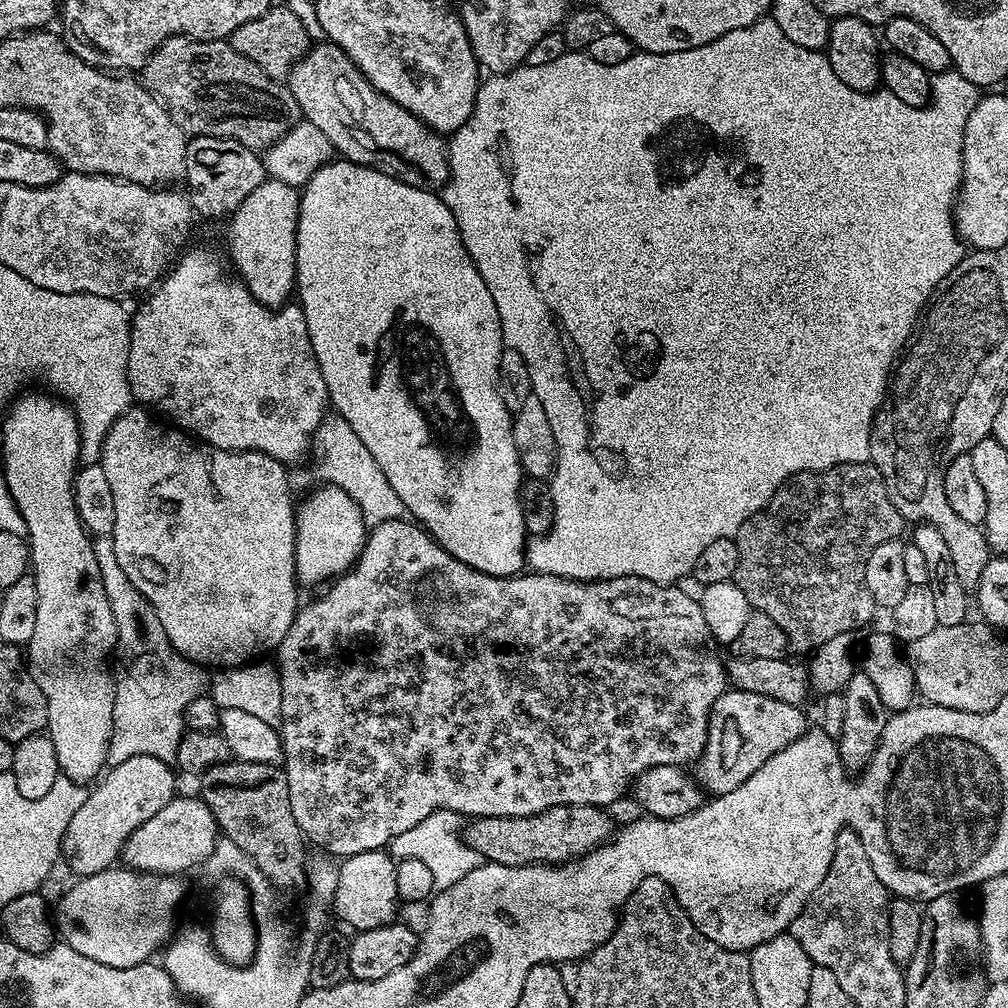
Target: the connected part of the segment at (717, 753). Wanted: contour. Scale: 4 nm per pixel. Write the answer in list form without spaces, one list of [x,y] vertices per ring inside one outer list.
[[[729,690],[714,702],[712,716],[708,719],[708,744],[704,747],[704,752],[698,761],[698,783],[705,793],[713,797],[722,794],[730,794],[730,790],[738,790],[758,770],[767,760],[774,758],[778,750],[790,746],[799,736],[804,735],[806,725],[801,709],[786,702],[778,701],[777,698],[768,697],[766,694],[741,692],[739,690]]]

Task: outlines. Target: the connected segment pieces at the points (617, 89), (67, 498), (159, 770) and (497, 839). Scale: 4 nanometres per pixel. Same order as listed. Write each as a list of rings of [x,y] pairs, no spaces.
[[[770,18],[759,19],[750,28],[730,30],[730,34],[722,34],[704,46],[666,54],[637,51],[626,58],[626,62],[617,64],[594,62],[594,58],[590,58],[584,50],[568,50],[565,53],[565,56],[556,56],[545,64],[528,62],[511,72],[489,75],[481,83],[470,118],[457,132],[451,133],[447,141],[448,182],[442,189],[442,199],[454,214],[462,242],[478,274],[482,274],[482,282],[486,282],[490,298],[494,298],[494,306],[498,306],[505,345],[526,362],[532,382],[532,395],[538,398],[538,402],[542,402],[542,410],[546,410],[546,418],[550,418],[555,444],[552,490],[550,486],[552,529],[541,540],[533,544],[531,541],[527,545],[527,567],[541,576],[560,576],[563,580],[591,582],[636,576],[640,580],[672,586],[691,573],[694,562],[698,562],[698,554],[702,554],[710,542],[733,539],[740,527],[754,513],[761,512],[772,501],[777,488],[791,476],[797,476],[799,472],[824,472],[839,464],[863,464],[869,459],[868,439],[872,433],[872,422],[886,399],[890,373],[902,349],[909,343],[917,327],[918,317],[930,297],[939,289],[942,278],[946,278],[954,266],[958,266],[966,252],[965,245],[954,231],[954,205],[962,175],[964,127],[976,101],[981,99],[982,92],[955,70],[938,72],[932,76],[932,95],[927,108],[906,106],[906,102],[894,98],[894,94],[886,90],[855,92],[834,74],[820,52],[790,44],[785,36],[780,35],[778,26]]]
[[[51,395],[22,396],[7,409],[8,417],[4,420],[2,478],[24,516],[30,564],[38,586],[38,622],[34,622],[32,640],[26,645],[26,660],[31,675],[46,698],[46,734],[54,742],[54,754],[58,754],[61,773],[72,782],[95,781],[109,763],[108,743],[112,737],[116,685],[113,673],[111,676],[104,665],[104,659],[111,648],[113,651],[117,647],[117,643],[114,614],[102,586],[98,558],[94,558],[93,537],[76,512],[72,487],[80,464],[80,421],[67,403],[57,402]]]
[[[135,756],[126,758],[126,762],[121,764],[112,764],[99,777],[97,788],[91,789],[86,802],[72,813],[64,835],[62,856],[65,861],[68,859],[77,877],[93,876],[113,867],[121,859],[124,843],[138,830],[138,826],[142,826],[146,818],[154,818],[154,814],[158,814],[158,810],[177,795],[172,768],[167,760]]]
[[[567,804],[557,808],[547,808],[533,816],[478,816],[472,824],[463,829],[462,839],[485,861],[506,866],[523,864],[567,864],[570,860],[579,860],[587,852],[593,852],[611,841],[614,835],[612,820],[603,807],[594,804]]]

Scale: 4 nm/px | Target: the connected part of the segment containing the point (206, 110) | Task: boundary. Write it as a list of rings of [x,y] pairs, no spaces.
[[[227,39],[200,40],[200,56],[188,56],[188,125],[184,131],[189,137],[221,136],[236,140],[253,150],[267,150],[302,120],[294,94],[281,81],[271,80],[259,71],[250,58],[238,54]]]

